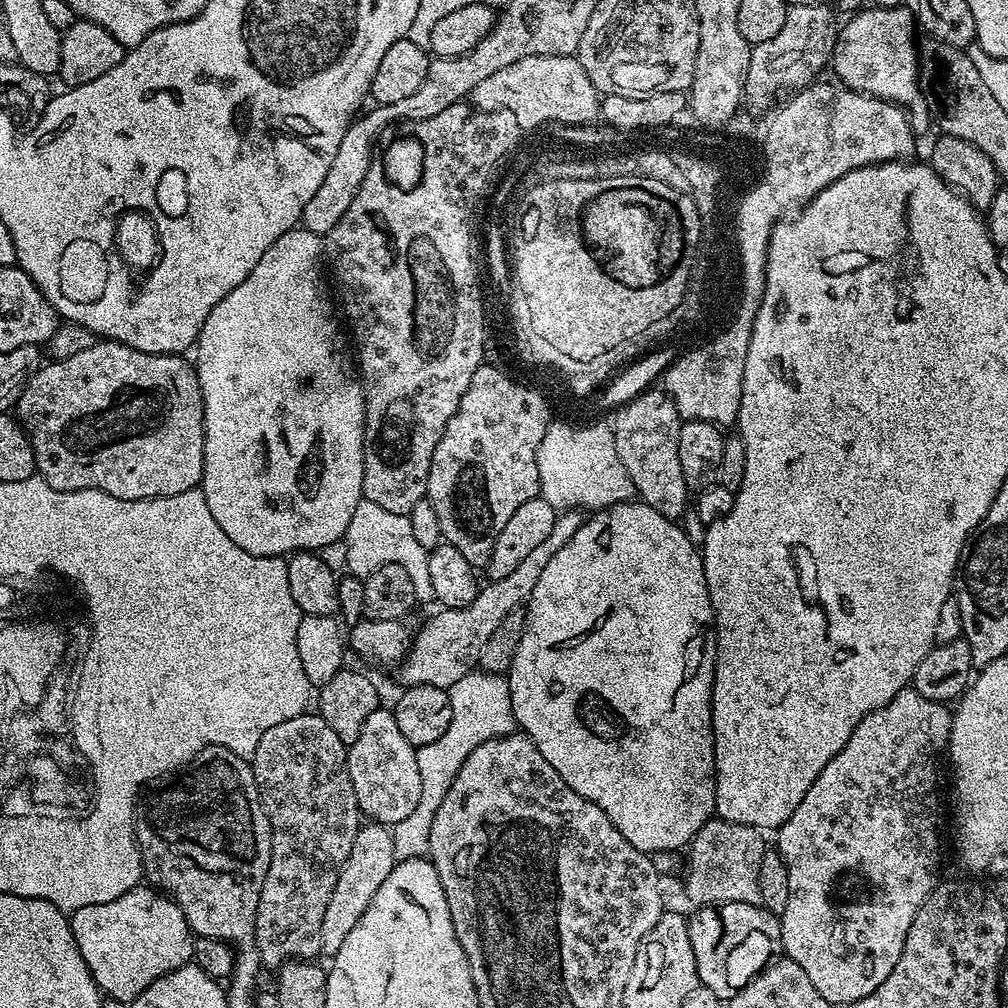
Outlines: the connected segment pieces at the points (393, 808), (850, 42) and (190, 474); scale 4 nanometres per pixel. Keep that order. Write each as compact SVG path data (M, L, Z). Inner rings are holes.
M384 707L375 708L370 718L362 722L358 738L347 745L348 773L361 813L369 821L391 826L402 822L402 818L418 807L418 798L422 798L422 774L418 774L416 745L402 738L395 711Z
M905 5L896 8L867 7L856 12L846 21L847 24L839 29L835 50L832 51L830 66L832 71L840 78L839 83L854 92L876 96L880 100L890 101L897 107L902 107L909 115L913 131L923 136L933 125L931 105L925 95L922 95L922 86L919 79L919 47L918 40L914 38L916 19L913 11Z
M97 339L94 346L73 354L70 358L52 360L45 363L26 382L14 409L15 419L32 444L36 472L54 490L73 492L74 490L98 490L123 500L149 500L155 496L173 496L197 487L204 478L204 403L202 390L196 377L195 367L184 361L183 355L167 356L134 350L117 340Z

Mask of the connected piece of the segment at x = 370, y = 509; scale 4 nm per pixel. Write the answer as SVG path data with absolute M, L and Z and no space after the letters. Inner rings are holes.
M363 498L354 506L354 518L350 518L350 526L346 526L343 539L346 546L347 571L353 576L367 578L376 568L387 564L402 566L414 585L414 594L421 605L431 605L434 601L434 586L430 582L429 549L423 548L414 538L414 533L407 516L393 514L375 502Z

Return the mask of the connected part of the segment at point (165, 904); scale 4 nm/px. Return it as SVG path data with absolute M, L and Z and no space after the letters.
M151 886L132 888L122 898L114 898L114 902L102 902L98 906L82 906L82 910L71 913L74 942L78 942L78 950L99 986L101 993L109 1000L131 1002L150 986L159 976L178 970L189 963L194 956L194 933L189 928L186 918L179 906L163 892Z

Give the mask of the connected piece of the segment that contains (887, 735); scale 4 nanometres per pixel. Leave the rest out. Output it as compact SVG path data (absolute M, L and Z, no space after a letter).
M912 687L903 688L902 691L886 706L866 714L858 726L854 726L854 734L850 734L850 742L826 762L822 774L814 778L814 786L806 790L806 798L798 802L798 810L781 828L775 829L775 851L780 853L782 862L786 866L786 882L790 886L790 898L786 898L786 910L779 913L780 922L780 947L787 959L798 962L802 970L806 970L810 983L833 1006L851 1006L858 1002L858 998L866 998L866 994L874 994L882 982L886 982L890 970L898 963L902 954L902 946L906 946L906 934L910 934L910 922L914 922L914 914L926 902L926 898L932 893L932 889L938 883L940 872L940 756L945 755L950 738L950 726L952 725L952 712L947 703L922 698Z

